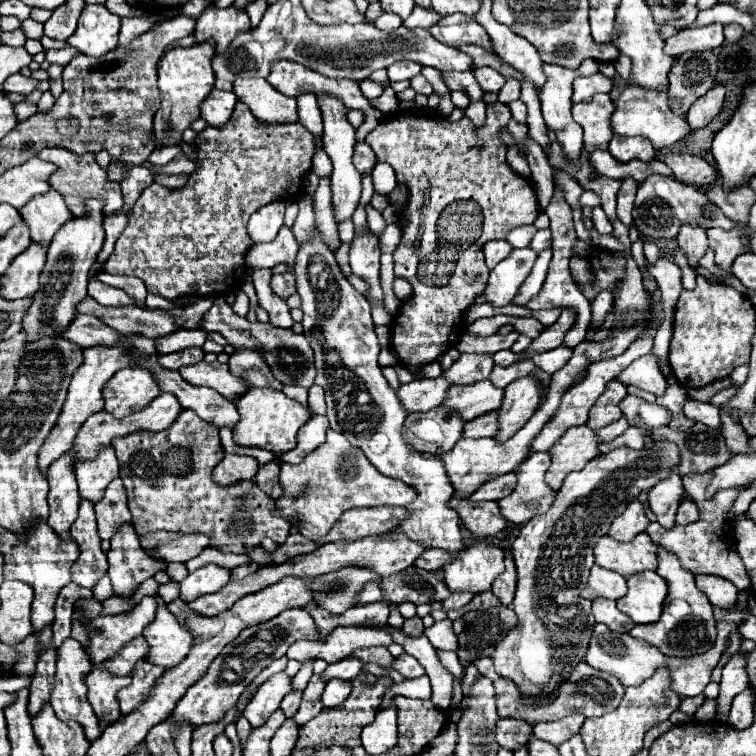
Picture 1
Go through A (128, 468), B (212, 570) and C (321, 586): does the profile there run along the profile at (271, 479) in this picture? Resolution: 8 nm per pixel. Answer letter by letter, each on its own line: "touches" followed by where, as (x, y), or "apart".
A: touches (263, 490)
B: apart
C: apart

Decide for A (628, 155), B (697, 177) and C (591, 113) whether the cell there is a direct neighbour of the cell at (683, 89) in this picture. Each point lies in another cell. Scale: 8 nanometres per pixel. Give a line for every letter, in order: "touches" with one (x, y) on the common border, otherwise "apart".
A: apart
B: apart
C: apart

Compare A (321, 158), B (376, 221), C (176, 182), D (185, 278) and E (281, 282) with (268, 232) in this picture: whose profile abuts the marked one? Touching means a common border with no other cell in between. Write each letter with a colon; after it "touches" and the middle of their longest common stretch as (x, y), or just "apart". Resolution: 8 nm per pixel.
A: apart
B: apart
C: apart
D: touches (257, 210)
E: apart

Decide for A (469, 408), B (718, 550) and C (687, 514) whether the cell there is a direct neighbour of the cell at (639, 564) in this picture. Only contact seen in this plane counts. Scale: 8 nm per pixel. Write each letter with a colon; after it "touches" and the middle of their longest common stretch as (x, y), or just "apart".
A: apart
B: touches (651, 538)
C: apart

